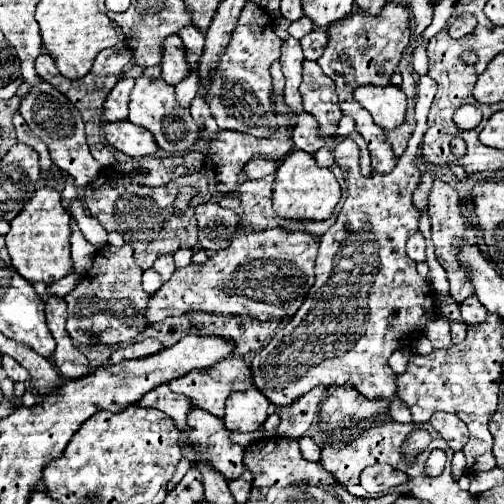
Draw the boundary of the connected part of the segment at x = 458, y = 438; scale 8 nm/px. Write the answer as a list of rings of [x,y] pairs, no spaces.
[[[436,412],[430,418],[430,426],[446,440],[452,450],[462,450],[468,442],[468,428],[456,414]]]

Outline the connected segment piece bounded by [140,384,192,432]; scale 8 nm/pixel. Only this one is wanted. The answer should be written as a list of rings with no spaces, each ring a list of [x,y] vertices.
[[[162,384],[160,388],[154,388],[152,392],[148,392],[148,396],[142,396],[140,404],[160,408],[164,414],[168,414],[174,420],[180,432],[186,432],[188,412],[192,410],[192,400],[188,400],[188,396],[174,394],[168,384]]]

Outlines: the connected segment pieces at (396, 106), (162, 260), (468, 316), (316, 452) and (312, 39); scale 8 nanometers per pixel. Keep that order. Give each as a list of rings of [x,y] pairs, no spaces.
[[[360,86],[354,90],[354,98],[360,106],[364,106],[374,122],[384,128],[392,130],[404,124],[406,114],[406,96],[398,86]]]
[[[160,256],[156,262],[154,262],[154,270],[162,276],[162,280],[166,282],[172,274],[174,274],[174,270],[176,270],[176,266],[174,266],[174,260],[172,260],[172,256]]]
[[[472,294],[468,296],[462,304],[460,304],[460,312],[462,312],[462,320],[466,324],[476,324],[480,320],[484,320],[484,316],[488,314],[488,310],[480,304],[480,300]]]
[[[304,436],[304,438],[298,438],[298,442],[300,442],[300,452],[306,460],[312,460],[312,462],[320,460],[320,448],[316,446],[316,442],[312,438]]]
[[[312,30],[306,36],[302,36],[300,44],[302,44],[304,59],[317,61],[326,42],[328,42],[328,36],[324,30]]]

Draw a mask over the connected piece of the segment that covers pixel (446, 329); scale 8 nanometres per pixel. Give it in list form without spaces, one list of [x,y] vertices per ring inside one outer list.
[[[442,316],[428,322],[428,328],[424,328],[424,336],[432,342],[434,348],[450,348],[452,346],[450,322]]]

